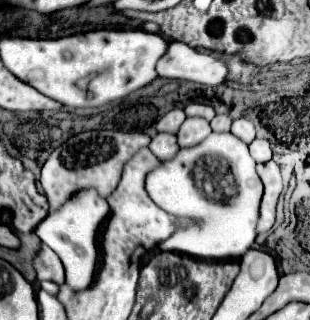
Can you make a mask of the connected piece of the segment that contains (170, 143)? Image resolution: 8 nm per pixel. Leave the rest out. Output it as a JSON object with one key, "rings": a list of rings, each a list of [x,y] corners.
{"rings":[[[156,134],[150,142],[150,150],[156,158],[160,160],[170,160],[176,156],[176,152],[180,150],[178,142],[176,142],[176,136],[172,134]]]}

